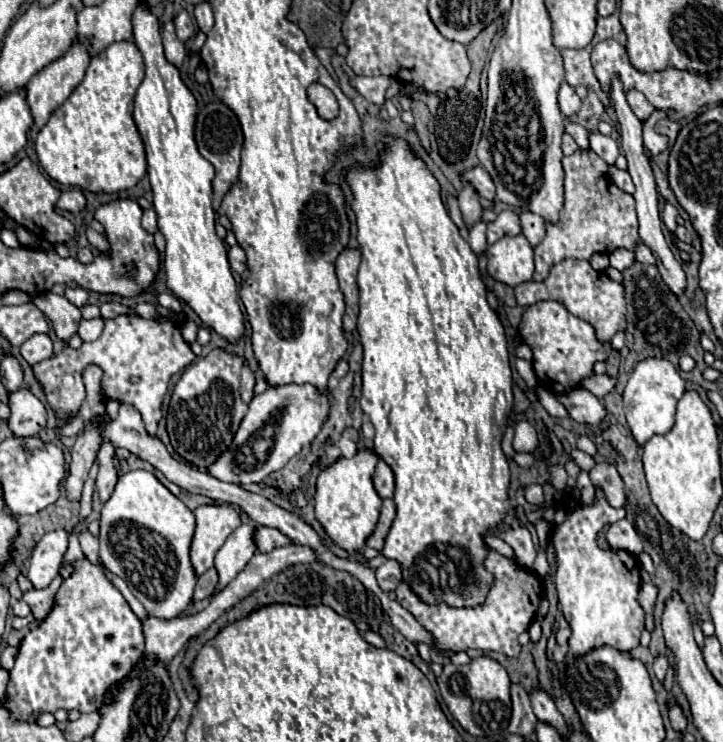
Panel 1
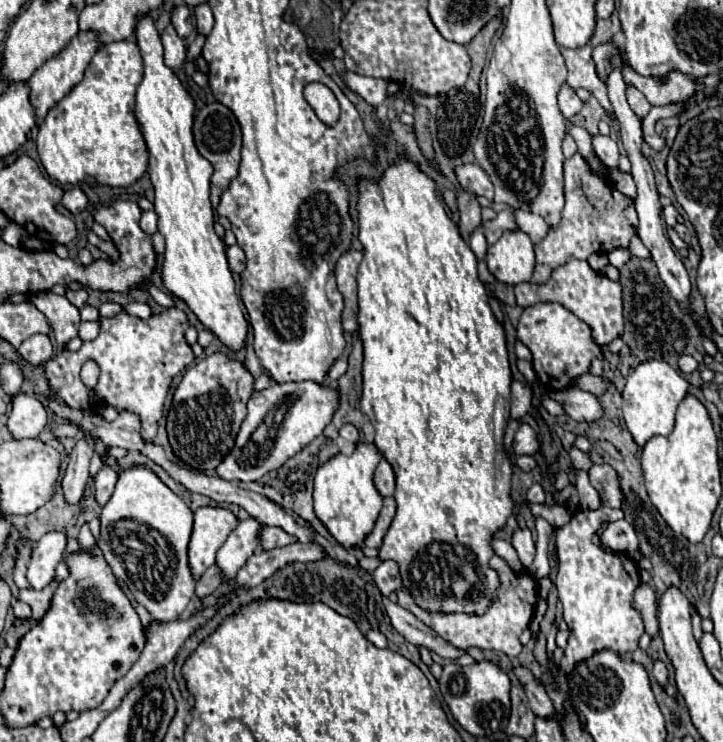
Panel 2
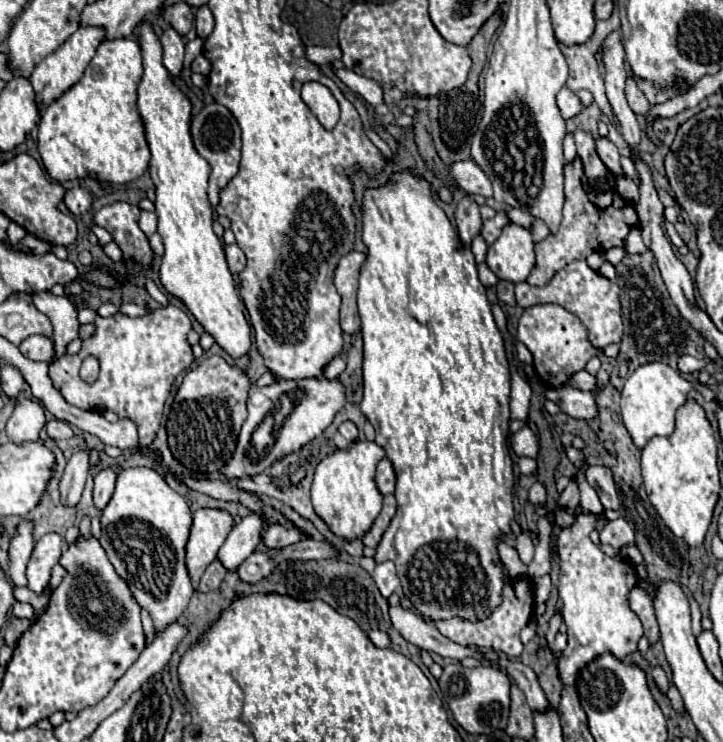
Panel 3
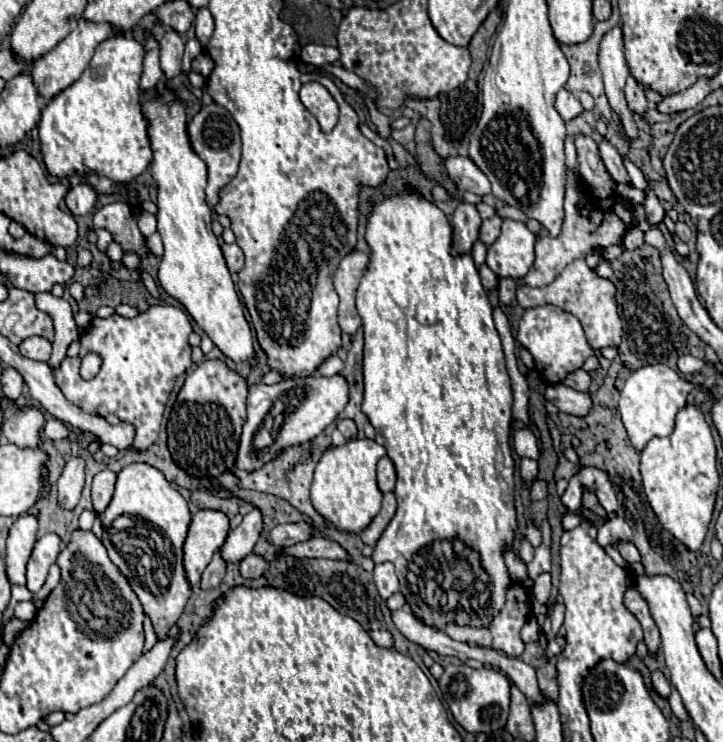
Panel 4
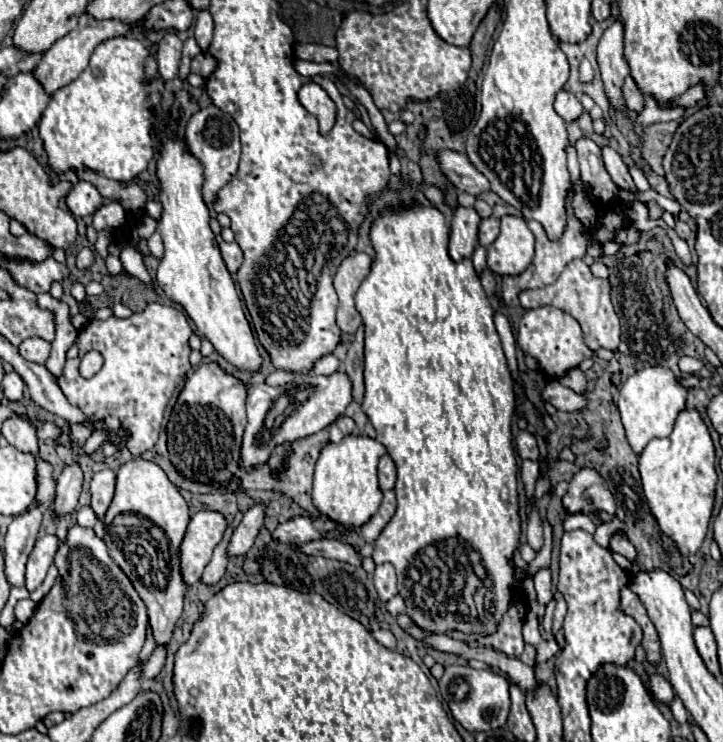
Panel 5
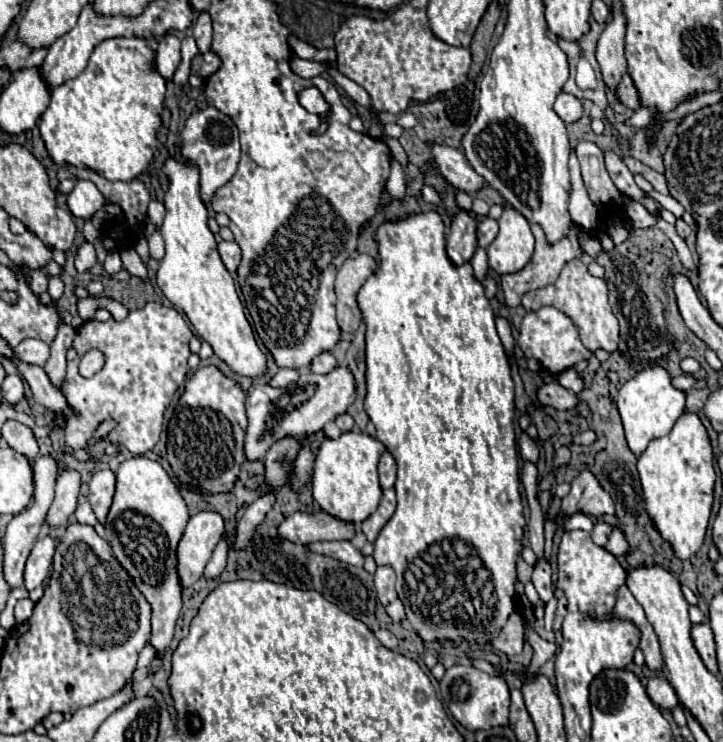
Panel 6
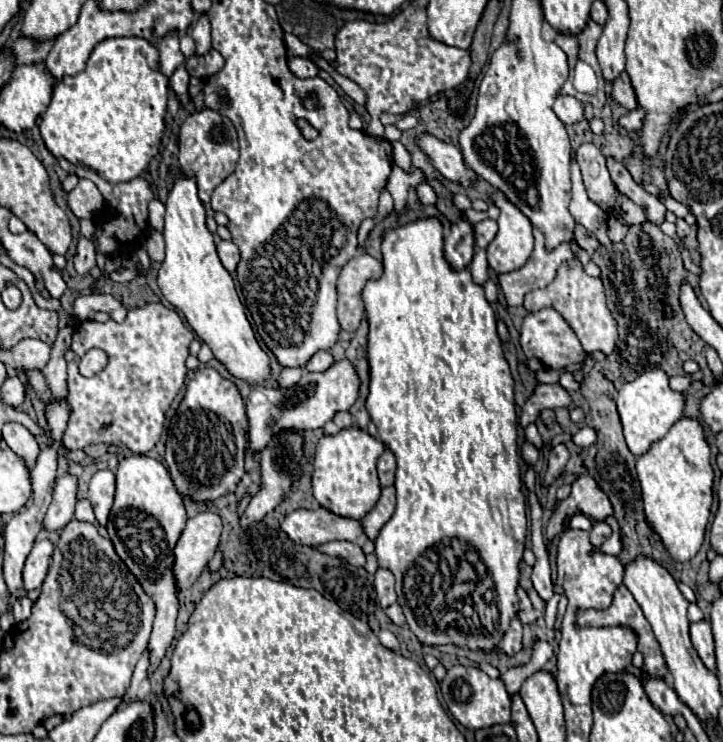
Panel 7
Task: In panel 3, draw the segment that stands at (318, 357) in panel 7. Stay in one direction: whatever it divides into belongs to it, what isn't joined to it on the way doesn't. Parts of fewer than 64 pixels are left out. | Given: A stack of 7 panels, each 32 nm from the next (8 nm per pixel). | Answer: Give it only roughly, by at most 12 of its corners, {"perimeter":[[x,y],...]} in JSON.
{"perimeter":[[342,356],[326,366],[324,378],[334,380],[344,372],[346,360]]}

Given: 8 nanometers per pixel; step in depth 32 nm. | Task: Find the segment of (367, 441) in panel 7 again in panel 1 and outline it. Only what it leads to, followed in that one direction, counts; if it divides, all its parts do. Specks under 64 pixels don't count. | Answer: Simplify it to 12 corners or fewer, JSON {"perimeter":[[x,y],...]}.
{"perimeter":[[378,456],[340,458],[318,476],[316,520],[348,554],[364,550],[382,498]]}

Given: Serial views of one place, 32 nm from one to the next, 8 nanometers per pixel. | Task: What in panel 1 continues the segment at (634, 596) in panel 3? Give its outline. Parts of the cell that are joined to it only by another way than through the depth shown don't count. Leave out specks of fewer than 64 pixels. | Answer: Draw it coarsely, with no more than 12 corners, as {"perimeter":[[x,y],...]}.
{"perimeter":[[642,584],[640,604],[646,612],[646,628],[654,628],[654,602],[658,586]]}

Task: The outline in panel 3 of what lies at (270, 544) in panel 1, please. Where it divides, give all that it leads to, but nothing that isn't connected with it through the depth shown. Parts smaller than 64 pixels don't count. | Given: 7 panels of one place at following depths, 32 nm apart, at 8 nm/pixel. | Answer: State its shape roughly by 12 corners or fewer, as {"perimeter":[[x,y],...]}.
{"perimeter":[[266,526],[268,548],[284,548],[300,540],[300,530]]}

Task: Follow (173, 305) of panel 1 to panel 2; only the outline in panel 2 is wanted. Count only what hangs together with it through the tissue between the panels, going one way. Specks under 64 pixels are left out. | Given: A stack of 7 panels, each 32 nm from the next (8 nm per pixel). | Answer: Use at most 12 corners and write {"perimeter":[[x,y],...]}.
{"perimeter":[[148,284],[152,298],[161,306],[169,308],[175,303],[173,297]]}

